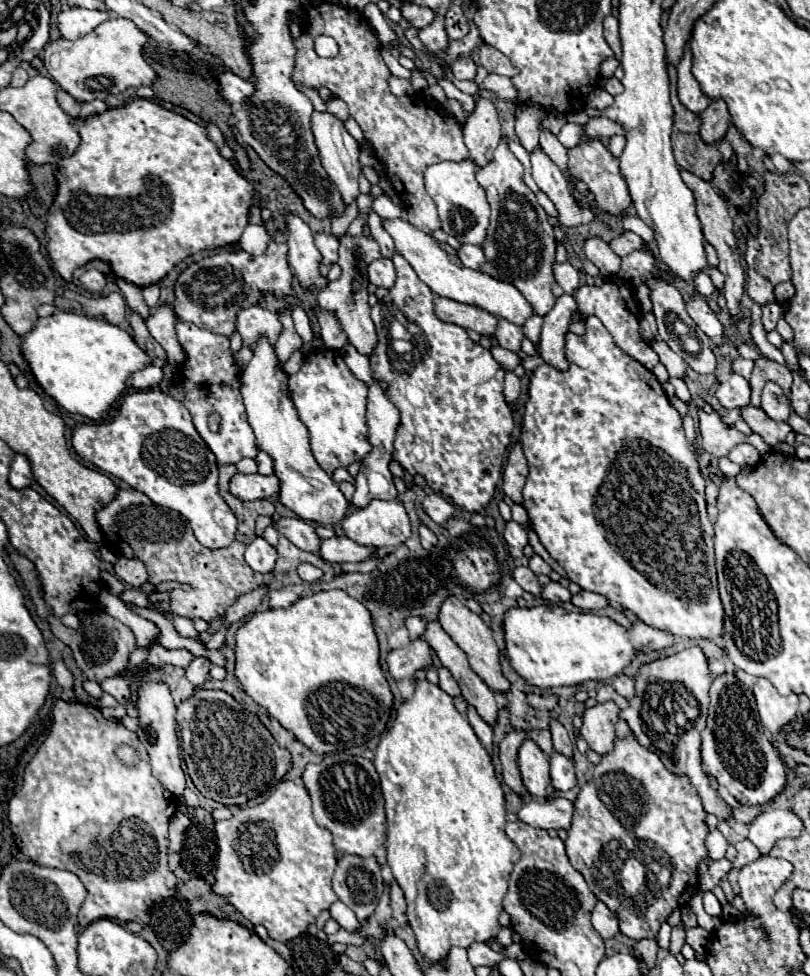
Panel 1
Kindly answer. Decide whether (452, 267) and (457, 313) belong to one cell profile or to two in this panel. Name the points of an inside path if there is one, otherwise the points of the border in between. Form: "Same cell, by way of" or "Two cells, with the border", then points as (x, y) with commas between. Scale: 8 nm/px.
Two cells, with the border (437, 296), (450, 298), (450, 300), (456, 300), (456, 302), (461, 302), (462, 304), (477, 306), (497, 316), (499, 319)

